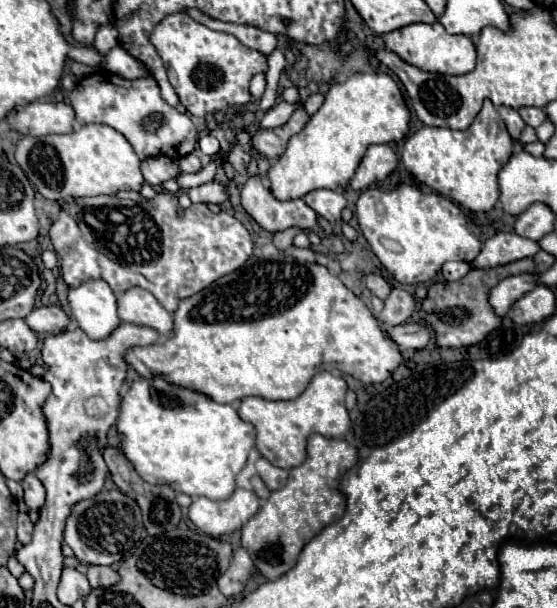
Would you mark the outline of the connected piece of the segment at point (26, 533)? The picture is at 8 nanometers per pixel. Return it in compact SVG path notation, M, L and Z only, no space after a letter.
M18 513L18 541L20 543L28 543L32 539L32 529L34 529L34 523L30 521L28 513Z

